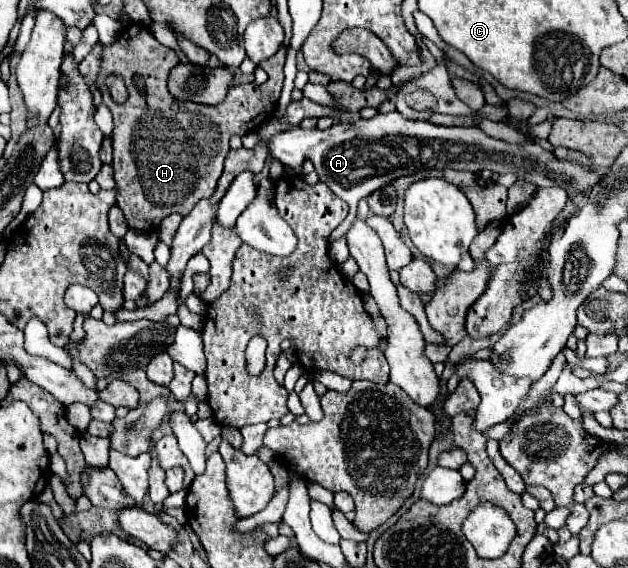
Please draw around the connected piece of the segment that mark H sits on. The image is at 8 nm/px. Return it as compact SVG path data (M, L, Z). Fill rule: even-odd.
M127 25L117 41L113 45L103 45L101 51L101 71L99 79L95 83L95 87L101 90L103 97L103 105L109 107L113 121L115 121L115 129L113 129L113 177L117 183L117 205L121 207L121 211L125 213L125 221L129 225L129 229L159 229L159 223L171 215L171 213L179 213L179 215L187 215L201 199L207 199L213 195L215 187L217 187L217 179L221 177L223 171L223 161L229 153L229 139L236 134L243 136L248 132L247 124L255 121L255 127L263 123L263 119L267 119L271 115L271 111L275 111L275 105L279 101L281 95L281 87L283 87L283 65L285 65L285 47L281 47L281 51L277 55L273 55L271 59L262 61L259 66L267 68L269 79L255 87L255 85L233 85L229 89L229 95L225 97L223 103L219 105L197 105L197 103L177 103L169 93L167 93L167 77L169 71L177 65L177 55L173 49L163 47L149 29L145 29L143 25ZM109 73L119 73L125 79L127 91L129 91L129 99L123 105L117 105L109 99L109 91L104 85L104 80Z

